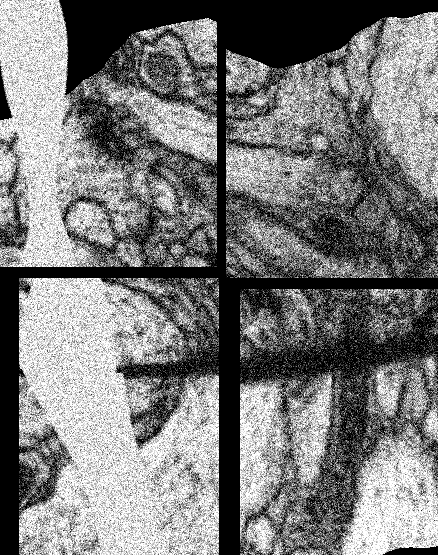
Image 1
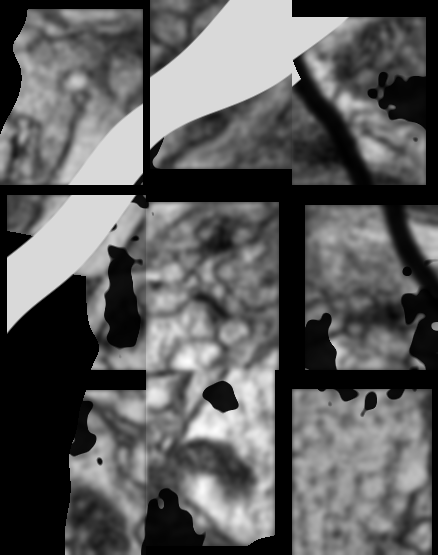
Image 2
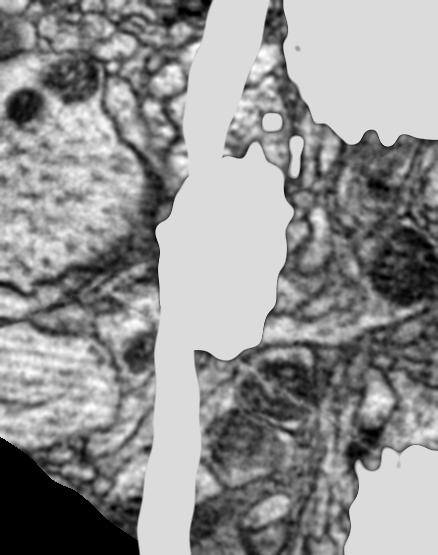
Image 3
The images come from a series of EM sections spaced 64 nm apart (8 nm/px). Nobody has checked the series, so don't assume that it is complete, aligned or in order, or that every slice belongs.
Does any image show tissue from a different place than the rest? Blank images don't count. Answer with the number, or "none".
none

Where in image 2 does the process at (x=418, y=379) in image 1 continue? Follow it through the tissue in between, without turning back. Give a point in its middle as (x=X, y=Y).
(x=399, y=134)

